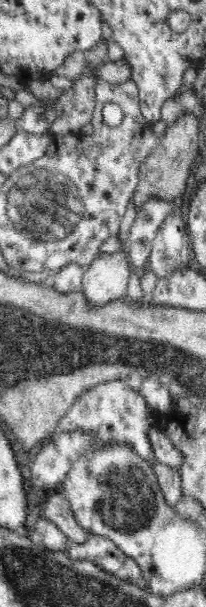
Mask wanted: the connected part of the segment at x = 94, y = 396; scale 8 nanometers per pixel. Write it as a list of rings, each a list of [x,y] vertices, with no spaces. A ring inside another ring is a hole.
[[[110,379],[108,382],[97,383],[91,388],[82,389],[77,395],[76,402],[73,402],[69,410],[60,418],[57,426],[58,432],[73,431],[82,429],[92,435],[92,446],[90,450],[101,449],[102,445],[110,443],[117,445],[122,443],[132,447],[136,455],[144,462],[153,465],[156,462],[156,455],[152,449],[152,443],[148,439],[148,411],[144,397],[140,397],[135,389],[126,392],[126,384],[122,380]]]

